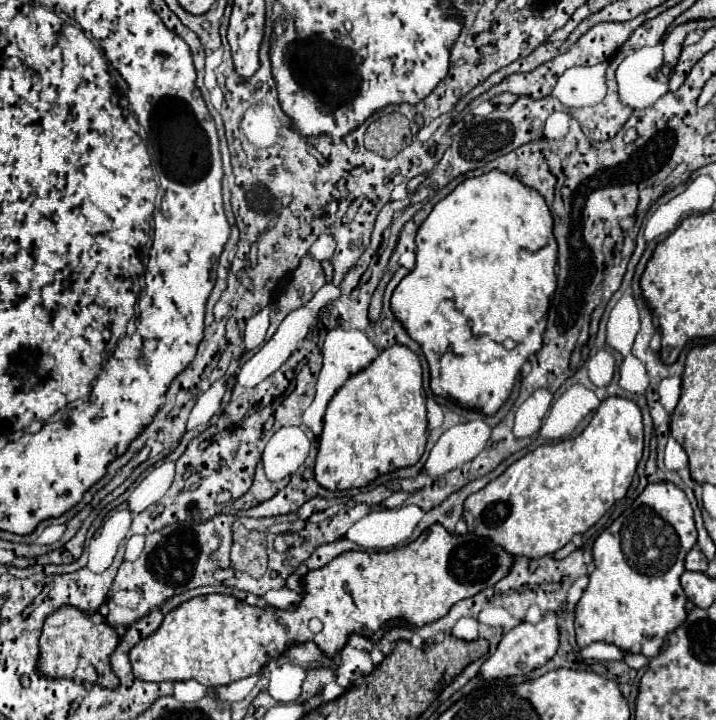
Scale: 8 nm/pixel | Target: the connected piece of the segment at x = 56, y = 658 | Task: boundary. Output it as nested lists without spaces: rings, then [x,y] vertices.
[[[61,606],[45,620],[37,668],[47,678],[69,678],[75,682],[93,682],[103,688],[117,688],[119,680],[109,664],[109,656],[117,644],[117,632],[109,624],[93,624],[93,620],[75,606]]]

